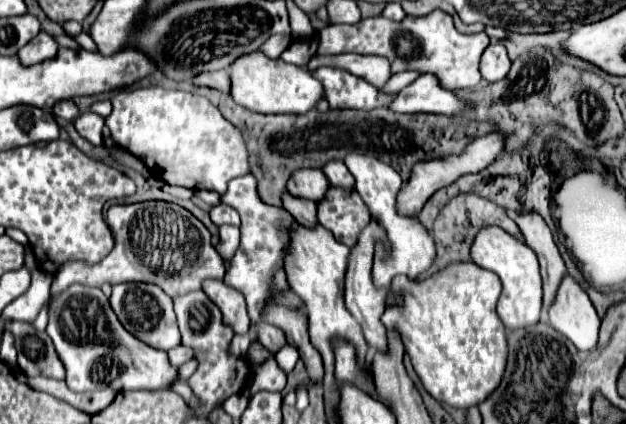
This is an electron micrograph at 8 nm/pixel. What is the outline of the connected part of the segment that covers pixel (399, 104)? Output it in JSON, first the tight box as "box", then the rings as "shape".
{"box":[389,75,471,115],"shape":[[[419,75],[411,85],[403,87],[389,109],[395,113],[443,113],[455,115],[469,109],[471,103],[459,99],[453,91],[439,85],[435,75]]]}

